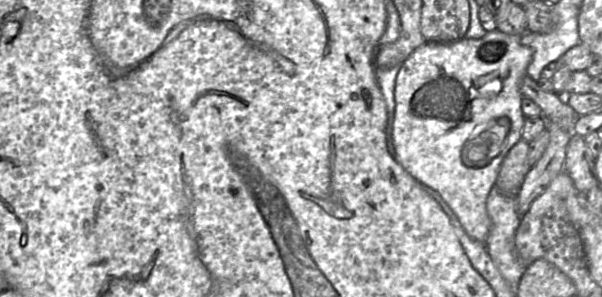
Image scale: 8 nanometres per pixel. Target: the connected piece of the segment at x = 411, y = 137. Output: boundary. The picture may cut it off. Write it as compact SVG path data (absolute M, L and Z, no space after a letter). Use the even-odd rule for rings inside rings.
M495 30L480 39L425 42L403 62L395 82L395 115L391 132L393 156L408 173L437 193L441 207L452 224L453 220L458 220L469 237L482 243L486 243L491 230L491 219L487 213L488 195L508 152L522 139L525 116L521 109L523 95L520 83L527 76L533 51L521 43L521 36ZM503 117L509 119L509 130L500 153L485 167L467 167L462 162L464 143L468 141L466 151L469 150L472 160L472 153L488 139L488 130L498 125L497 120Z

